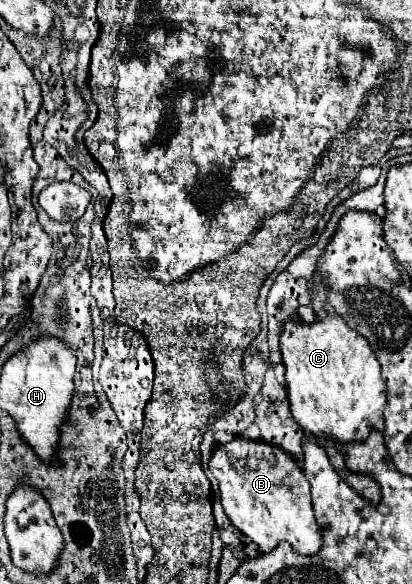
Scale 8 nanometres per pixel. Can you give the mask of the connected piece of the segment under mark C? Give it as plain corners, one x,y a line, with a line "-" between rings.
333,314
311,326
305,322
287,322
281,332
281,354
287,368
287,394
293,420
305,432
315,436
317,444
325,448
333,468
341,472
341,478
345,478
347,484
361,494
361,498
371,504
379,504
379,484
367,474
347,470
343,450
337,450
337,444
361,442
371,434
371,430
385,430
383,408
387,388
381,380
379,362
373,350
361,334
353,332
341,316

